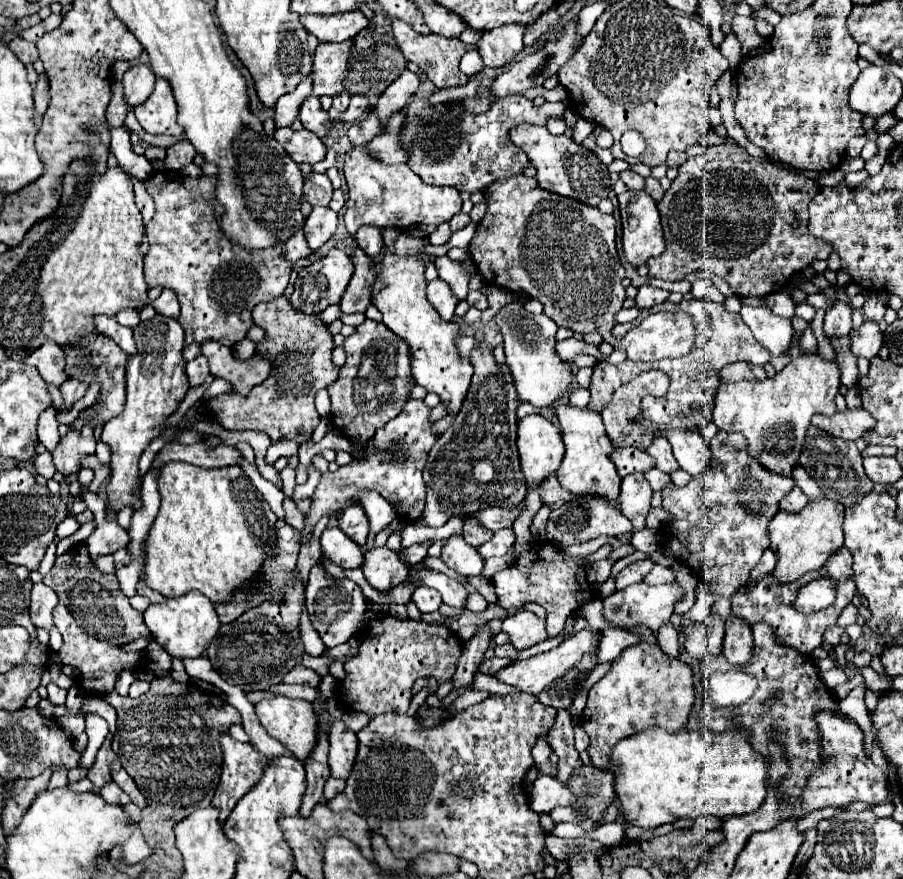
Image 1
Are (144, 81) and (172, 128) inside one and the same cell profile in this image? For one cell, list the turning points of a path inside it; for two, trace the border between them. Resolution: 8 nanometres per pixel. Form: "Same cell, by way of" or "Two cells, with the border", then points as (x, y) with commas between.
Two cells, with the border (133, 110), (134, 106), (139, 106), (140, 104), (143, 104), (150, 97), (150, 94), (152, 94), (155, 88), (156, 77)

